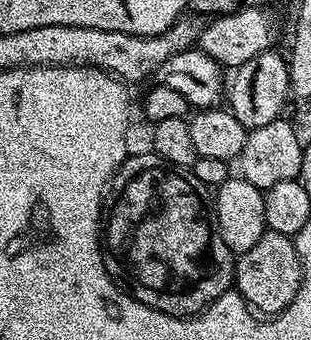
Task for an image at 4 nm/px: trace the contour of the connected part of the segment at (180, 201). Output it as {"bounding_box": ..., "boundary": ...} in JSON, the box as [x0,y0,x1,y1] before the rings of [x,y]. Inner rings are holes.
{"bounding_box":[104,152,236,318],"boundary":[[[147,152],[147,154],[134,154],[122,161],[122,166],[115,172],[108,186],[108,209],[104,214],[104,250],[109,257],[106,258],[106,270],[112,275],[115,282],[121,284],[126,293],[132,295],[140,304],[148,308],[156,308],[165,314],[172,314],[175,318],[193,316],[200,310],[213,304],[226,290],[234,284],[234,263],[236,255],[233,250],[224,244],[224,240],[218,231],[218,223],[214,220],[214,204],[212,201],[211,187],[205,186],[200,180],[196,180],[193,169],[163,162],[159,154]]]}

